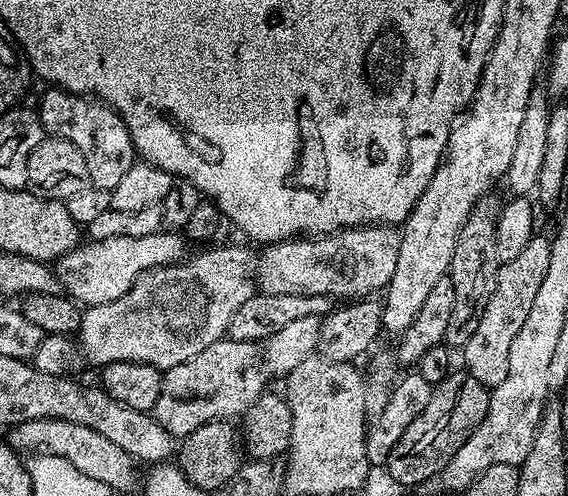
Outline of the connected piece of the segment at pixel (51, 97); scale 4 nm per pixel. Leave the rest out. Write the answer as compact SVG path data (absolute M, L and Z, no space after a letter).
M56 87L46 90L41 97L41 109L39 108L41 126L46 134L75 143L87 162L90 186L112 191L115 183L119 183L119 179L127 175L135 160L133 140L123 119L111 106L92 95L68 93L67 90Z

